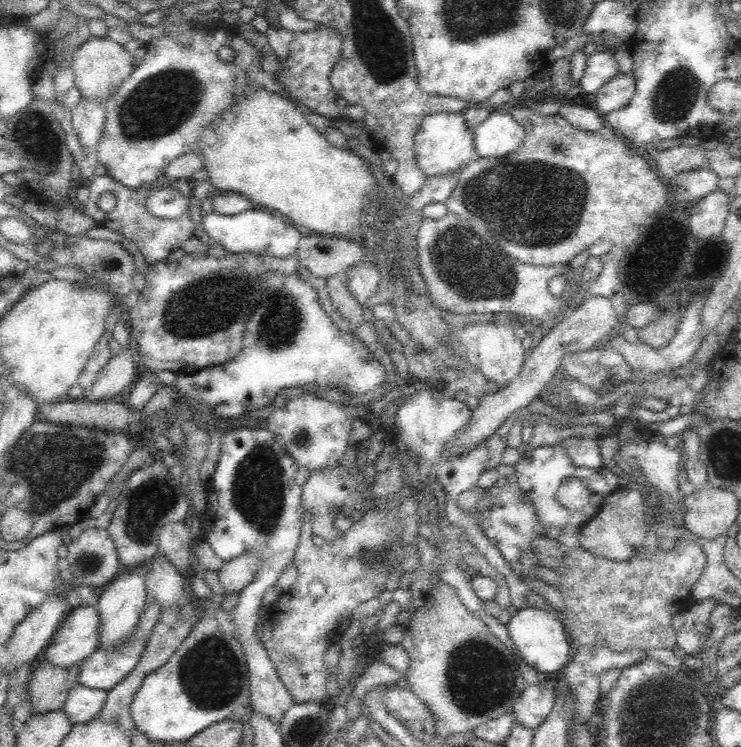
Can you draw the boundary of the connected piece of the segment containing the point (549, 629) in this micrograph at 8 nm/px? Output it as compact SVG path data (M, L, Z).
M535 607L522 608L506 626L520 662L524 662L540 672L558 672L570 662L574 650L559 611L548 612Z

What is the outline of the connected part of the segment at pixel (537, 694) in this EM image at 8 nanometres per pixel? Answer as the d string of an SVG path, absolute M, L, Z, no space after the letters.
M542 684L527 686L512 706L515 720L520 726L535 731L552 712L555 690Z

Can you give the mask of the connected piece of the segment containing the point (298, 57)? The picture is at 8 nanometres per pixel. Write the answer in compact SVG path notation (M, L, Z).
M322 24L309 31L300 32L292 40L290 54L281 62L278 73L285 81L286 89L290 94L289 98L304 110L310 110L329 119L341 118L340 110L348 105L344 98L336 94L329 80L334 65L340 60L342 42L344 42L342 33Z

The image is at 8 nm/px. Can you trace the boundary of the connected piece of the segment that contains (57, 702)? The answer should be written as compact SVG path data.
M39 659L28 679L28 696L34 714L56 712L63 708L67 694L77 684L79 662L60 668Z

